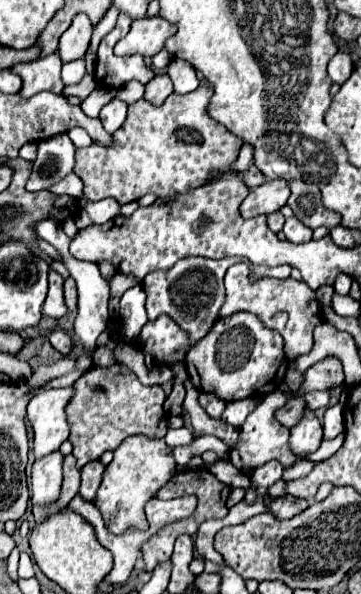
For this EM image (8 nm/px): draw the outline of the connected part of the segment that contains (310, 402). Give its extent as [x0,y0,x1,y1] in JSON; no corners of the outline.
[303,392,329,412]

